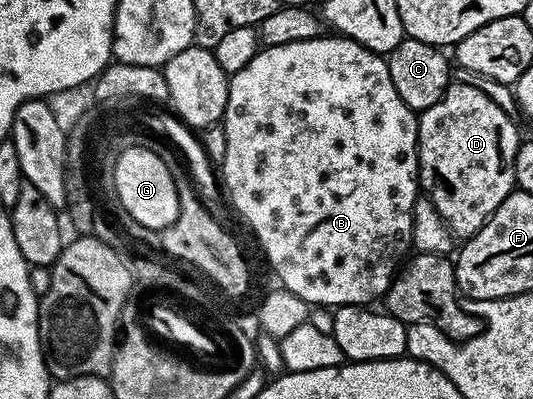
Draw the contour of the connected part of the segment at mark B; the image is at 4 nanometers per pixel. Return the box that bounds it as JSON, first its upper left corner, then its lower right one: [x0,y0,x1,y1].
[219,36,419,308]

